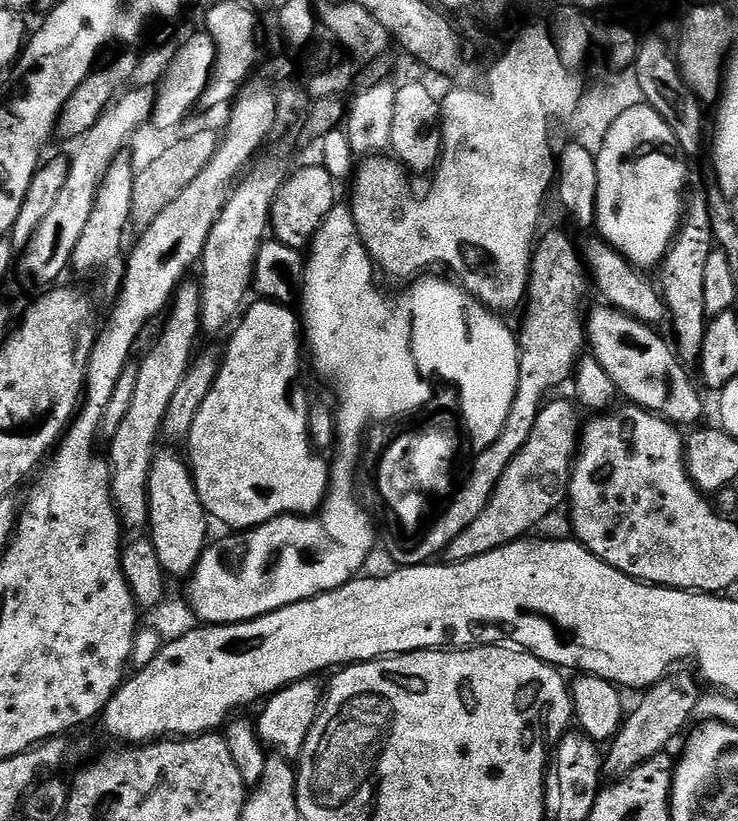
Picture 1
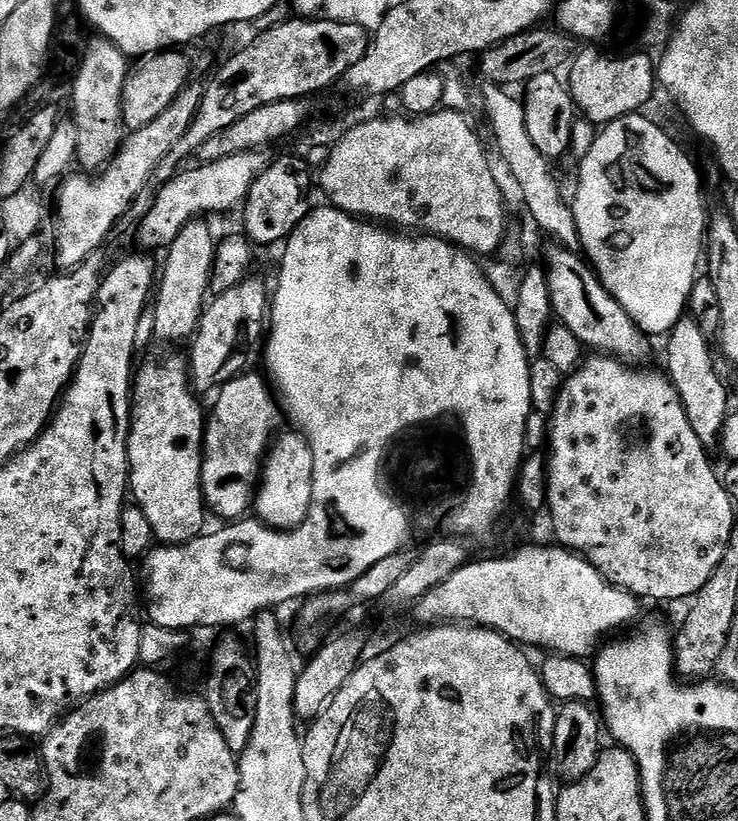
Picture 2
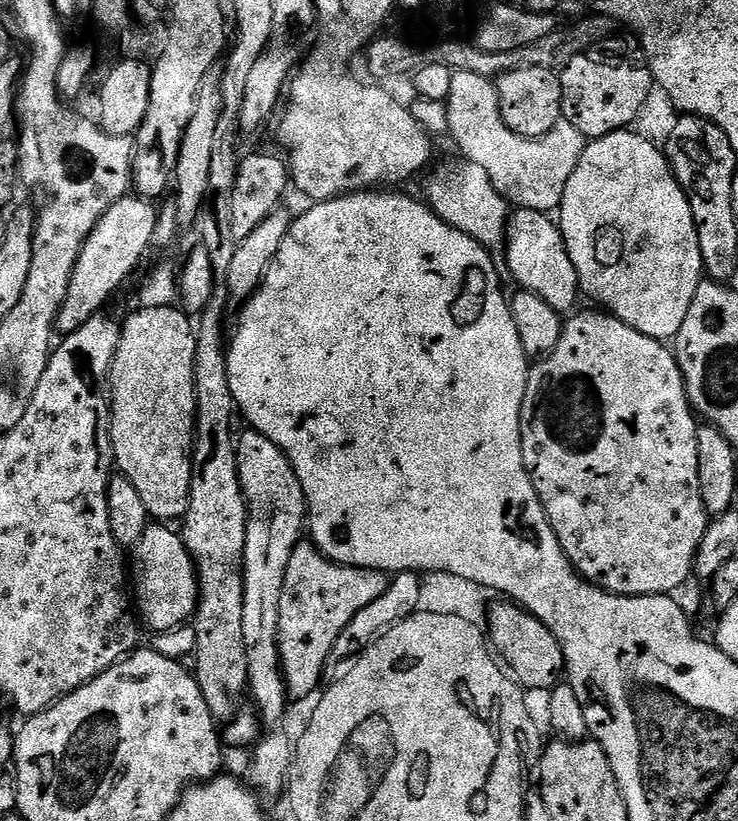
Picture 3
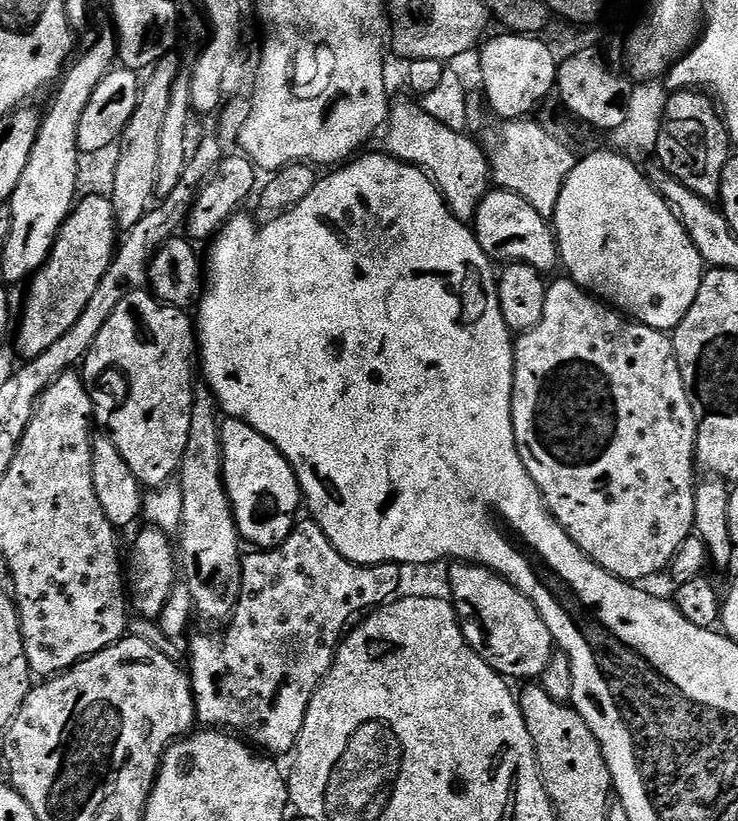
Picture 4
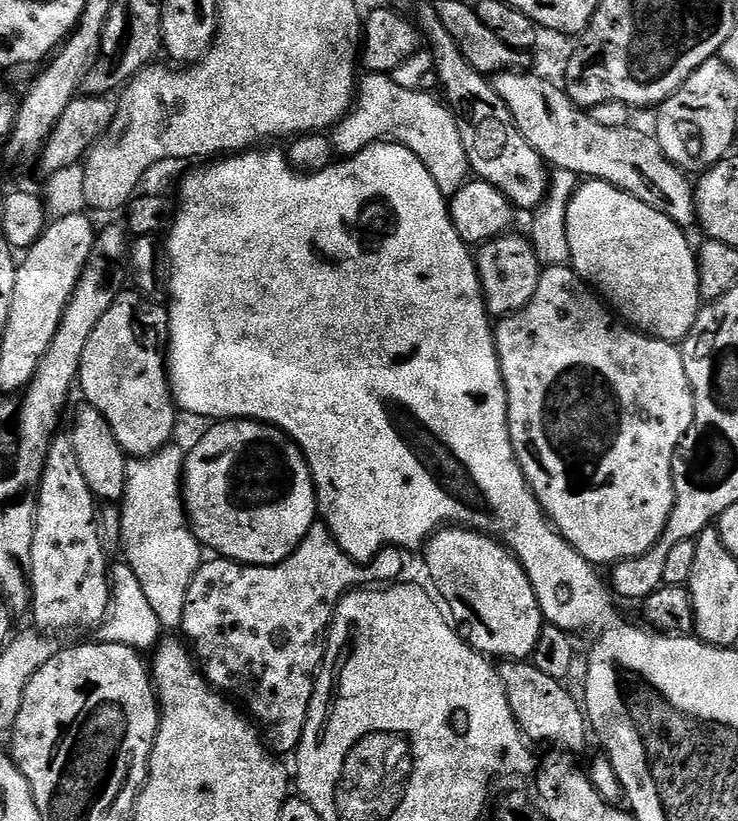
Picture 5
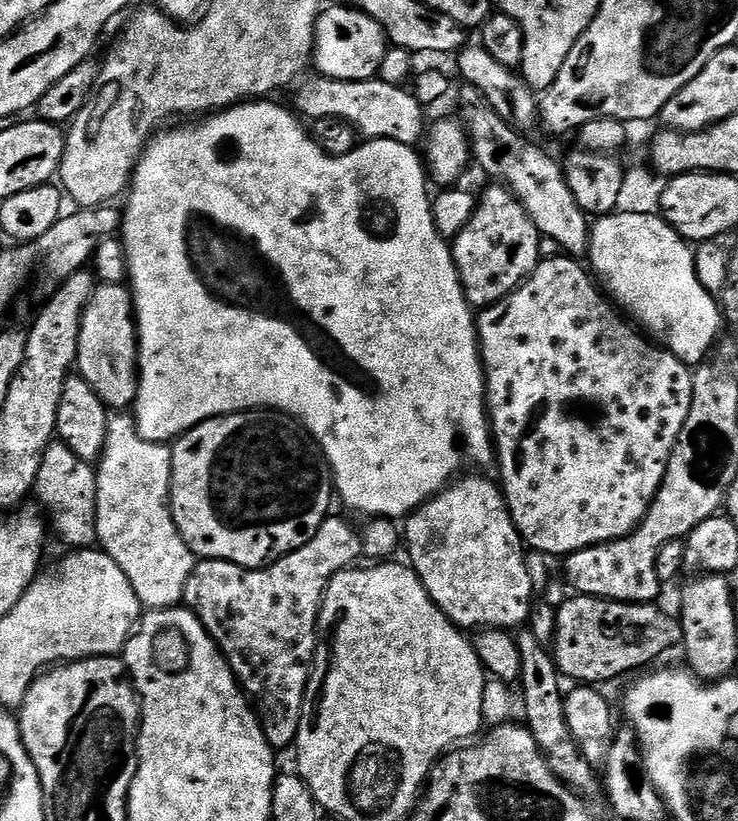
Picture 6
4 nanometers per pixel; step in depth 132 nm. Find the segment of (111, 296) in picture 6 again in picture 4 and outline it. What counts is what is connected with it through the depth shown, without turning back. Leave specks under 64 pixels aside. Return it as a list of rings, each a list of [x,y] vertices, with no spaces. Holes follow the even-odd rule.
[[[151,291],[128,293],[106,320],[82,361],[82,379],[92,399],[95,423],[104,427],[101,429],[111,436],[114,446],[118,446],[118,454],[122,454],[126,466],[130,466],[134,478],[148,490],[163,488],[169,483],[179,473],[186,454],[194,395],[192,360],[194,364],[198,352],[194,320],[188,315],[185,309],[156,299]]]

